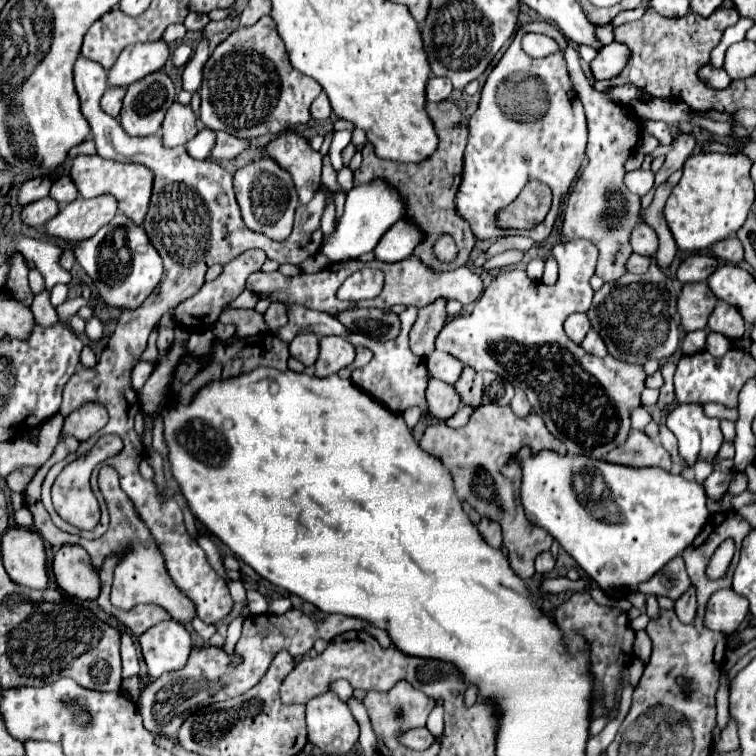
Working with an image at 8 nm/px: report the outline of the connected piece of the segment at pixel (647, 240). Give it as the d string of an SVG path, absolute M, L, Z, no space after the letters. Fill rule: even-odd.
M637 224L629 236L629 242L631 242L631 248L633 252L637 254L643 254L643 256L651 256L655 254L657 250L657 238L655 238L655 230L651 230L647 224Z

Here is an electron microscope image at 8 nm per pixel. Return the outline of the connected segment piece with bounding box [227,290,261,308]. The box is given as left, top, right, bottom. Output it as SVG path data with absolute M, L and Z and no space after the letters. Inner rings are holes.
M243 290L243 294L239 294L239 298L235 302L231 302L227 308L241 308L241 306L255 306L259 302L259 294L251 292L251 290Z

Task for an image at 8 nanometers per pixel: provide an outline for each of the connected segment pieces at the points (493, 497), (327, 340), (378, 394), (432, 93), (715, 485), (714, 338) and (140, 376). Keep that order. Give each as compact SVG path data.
M479 406L475 408L471 420L463 428L449 428L445 422L437 422L427 426L419 446L437 456L453 474L455 492L461 502L469 502L481 516L487 516L501 524L503 528L503 544L509 550L509 562L513 570L521 578L531 578L535 574L535 558L537 554L551 548L553 538L547 530L533 526L521 504L521 468L517 464L517 454L523 446L529 446L533 454L541 450L555 450L559 454L567 454L563 442L555 438L543 424L543 418L537 414L529 414L527 418L519 418L513 414L509 406Z
M323 336L319 340L319 358L315 362L315 376L327 378L349 366L355 358L355 348L343 336Z
M409 306L401 312L401 334L399 338L391 340L391 342L371 342L371 338L367 336L361 336L357 332L348 329L346 338L353 344L353 346L365 346L373 352L373 358L371 358L371 364L363 366L361 370L355 370L353 372L353 382L365 390L367 394L375 396L379 402L383 402L389 410L401 414L405 412L407 408L411 406L419 406L423 410L423 414L427 414L427 402L425 402L425 388L427 388L427 382L429 382L429 374L427 374L427 366L425 366L425 360L421 360L419 356L415 356L411 350L409 350L409 344L407 344L407 334L411 330L411 326L417 318L417 308L415 306Z
M433 76L433 78L429 78L425 92L427 92L427 102L441 102L441 100L447 100L451 96L453 86L447 78Z
M719 468L713 470L713 474L705 480L705 490L707 490L707 496L715 502L719 502L723 498L723 494L727 492L727 486L729 486L729 480L731 476L729 474L723 474Z
M709 332L709 336L707 336L707 348L705 348L709 354L721 358L721 356L725 356L731 348L733 348L733 344L731 344L729 338L723 338L723 334L711 334L711 332Z
M141 360L141 362L135 366L131 380L133 380L133 386L135 386L135 390L137 390L137 392L143 388L143 384L147 382L147 378L151 376L151 372L153 372L155 364L157 364L157 362L145 362L145 360Z

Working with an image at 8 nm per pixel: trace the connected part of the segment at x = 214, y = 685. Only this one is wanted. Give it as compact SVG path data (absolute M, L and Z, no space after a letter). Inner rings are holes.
M291 608L281 616L271 614L271 612L259 614L259 616L247 616L243 622L241 638L235 646L235 654L241 658L241 662L237 666L231 666L231 658L221 648L209 646L209 648L193 650L191 658L179 672L167 672L141 690L137 704L143 716L143 726L155 736L157 734L173 736L177 734L185 718L193 714L195 710L199 710L199 704L209 706L211 702L235 698L247 692L249 688L253 688L263 678L263 674L267 672L271 660L275 658L279 650L287 650L291 656L297 658L297 656L307 654L313 648L317 638L329 642L331 638L343 632L359 630L365 626L367 622L359 618L349 618L349 616L339 616L339 614L329 614L327 618L311 618L297 608Z

